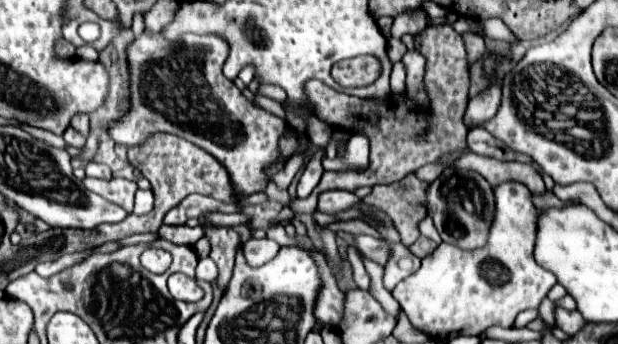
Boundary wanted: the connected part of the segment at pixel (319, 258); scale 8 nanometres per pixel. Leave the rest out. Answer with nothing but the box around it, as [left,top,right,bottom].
[308,249,344,327]

